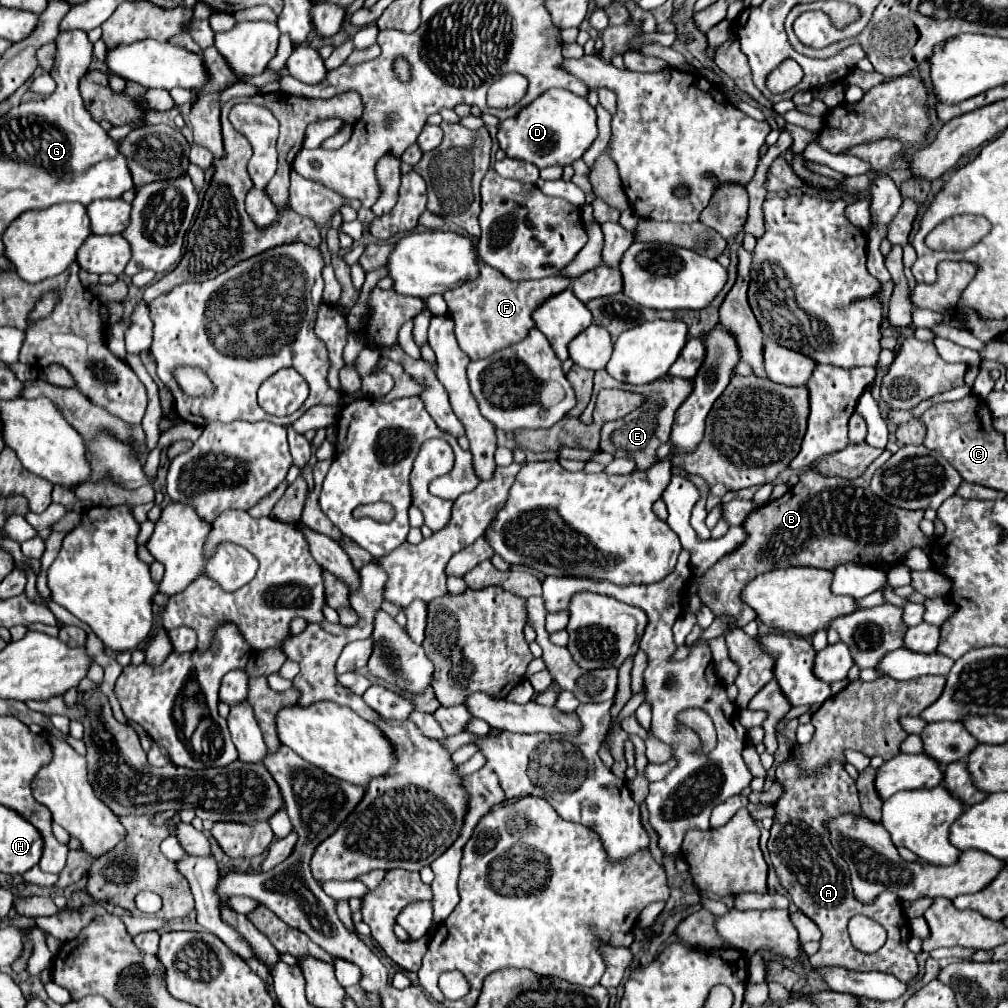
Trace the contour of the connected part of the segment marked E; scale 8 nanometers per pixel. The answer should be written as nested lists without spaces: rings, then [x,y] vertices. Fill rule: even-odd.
[[[604,369],[596,371],[594,377],[594,393],[592,393],[592,401],[596,399],[600,389],[608,389],[608,387],[616,387],[616,389],[624,389],[624,391],[634,391],[634,393],[642,393],[646,395],[646,403],[636,409],[634,413],[626,415],[624,419],[618,421],[610,421],[602,427],[602,439],[600,439],[600,451],[608,451],[614,457],[632,457],[638,465],[638,469],[648,469],[650,465],[658,463],[656,449],[668,441],[670,435],[670,427],[674,423],[674,413],[676,409],[684,403],[684,399],[692,393],[692,379],[680,379],[680,377],[662,377],[660,381],[652,381],[648,385],[624,385],[616,379],[612,379]]]

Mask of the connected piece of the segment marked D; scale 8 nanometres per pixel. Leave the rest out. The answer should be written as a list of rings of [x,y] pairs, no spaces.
[[[550,89],[524,107],[518,115],[498,125],[498,143],[508,157],[534,163],[538,169],[550,165],[572,165],[578,161],[598,137],[596,111],[584,97],[564,89]]]

